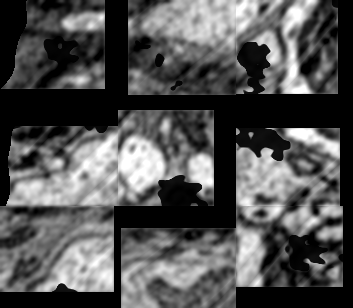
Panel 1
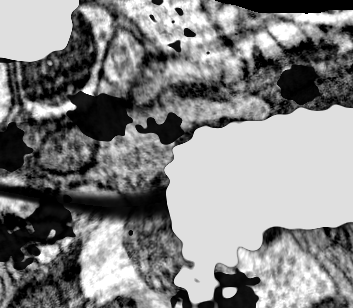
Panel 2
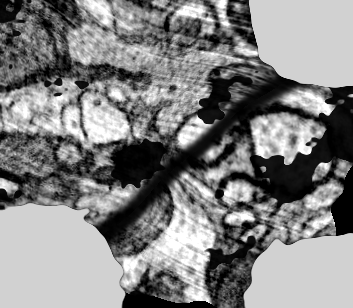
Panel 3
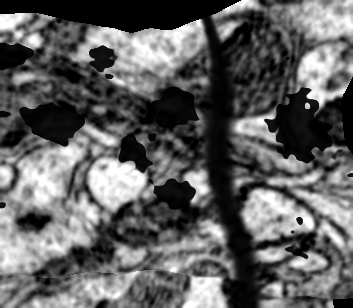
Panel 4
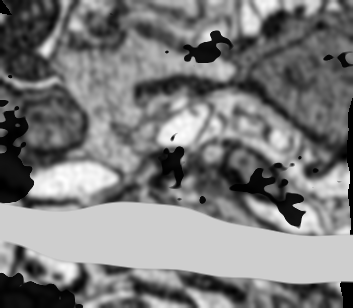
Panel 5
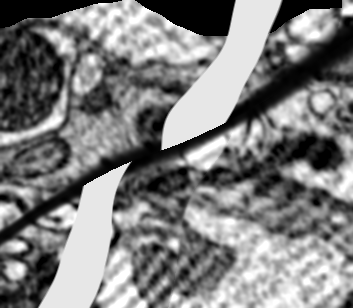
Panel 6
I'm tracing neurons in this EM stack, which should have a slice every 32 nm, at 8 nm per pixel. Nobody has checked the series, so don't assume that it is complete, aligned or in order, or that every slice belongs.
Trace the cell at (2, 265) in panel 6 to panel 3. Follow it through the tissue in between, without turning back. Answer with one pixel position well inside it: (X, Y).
(243, 219)

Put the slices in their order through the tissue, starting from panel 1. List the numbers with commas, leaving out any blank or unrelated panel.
1, 4, 6, 2, 5, 3

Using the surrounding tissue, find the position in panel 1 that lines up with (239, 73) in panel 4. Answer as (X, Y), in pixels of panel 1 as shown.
(330, 48)

